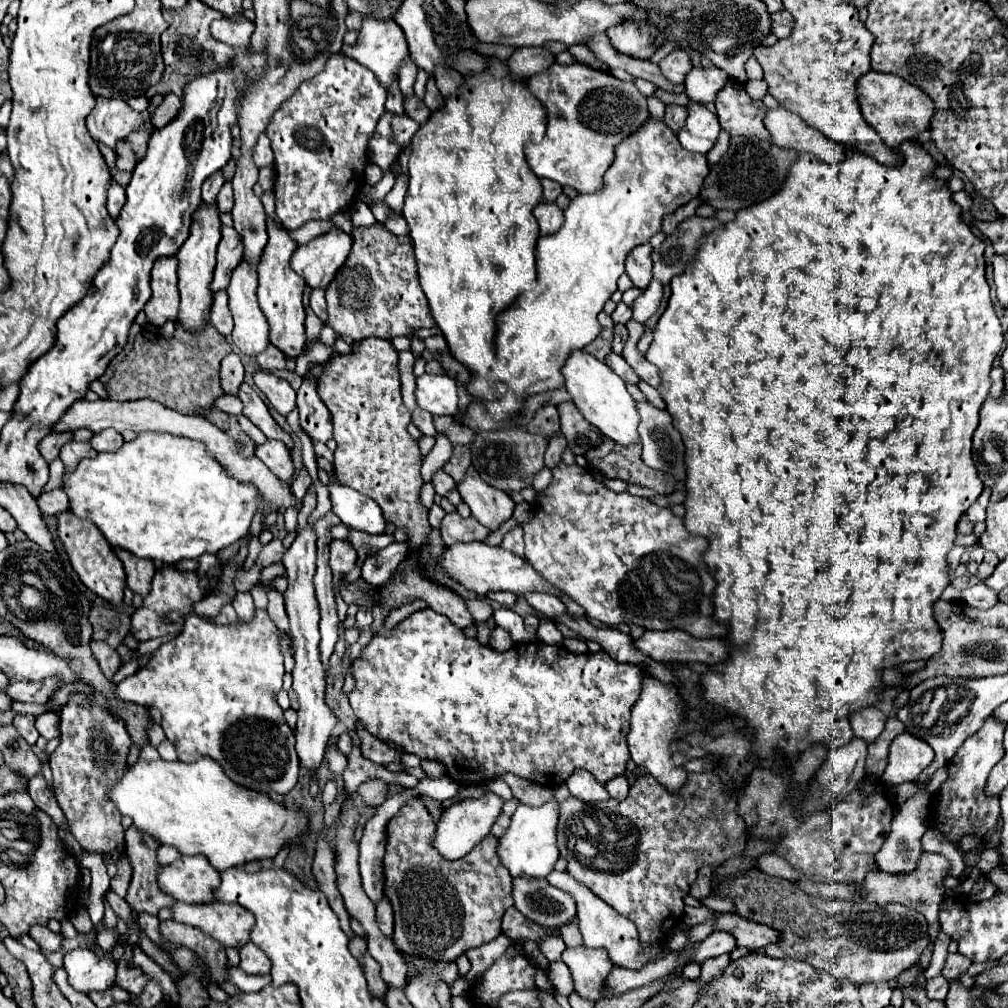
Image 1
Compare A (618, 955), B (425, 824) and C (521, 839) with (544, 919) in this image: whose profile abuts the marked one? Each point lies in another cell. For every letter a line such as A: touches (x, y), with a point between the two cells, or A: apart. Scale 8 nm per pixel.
A: touches (564, 891)
B: touches (510, 892)
C: touches (529, 877)

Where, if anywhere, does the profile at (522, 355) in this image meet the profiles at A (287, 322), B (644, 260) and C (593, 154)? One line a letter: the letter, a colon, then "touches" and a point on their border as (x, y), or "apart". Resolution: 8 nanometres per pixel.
A: apart
B: touches (630, 251)
C: touches (614, 157)

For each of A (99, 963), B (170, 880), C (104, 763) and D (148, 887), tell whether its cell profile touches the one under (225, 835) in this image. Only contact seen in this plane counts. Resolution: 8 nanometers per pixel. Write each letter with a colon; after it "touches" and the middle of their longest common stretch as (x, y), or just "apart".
A: apart
B: touches (205, 857)
C: touches (109, 798)
D: touches (146, 835)

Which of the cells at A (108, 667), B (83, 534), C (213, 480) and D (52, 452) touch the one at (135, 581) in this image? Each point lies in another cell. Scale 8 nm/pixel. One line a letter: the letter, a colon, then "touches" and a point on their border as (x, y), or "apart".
A: apart
B: touches (122, 565)
C: touches (136, 555)
D: apart

